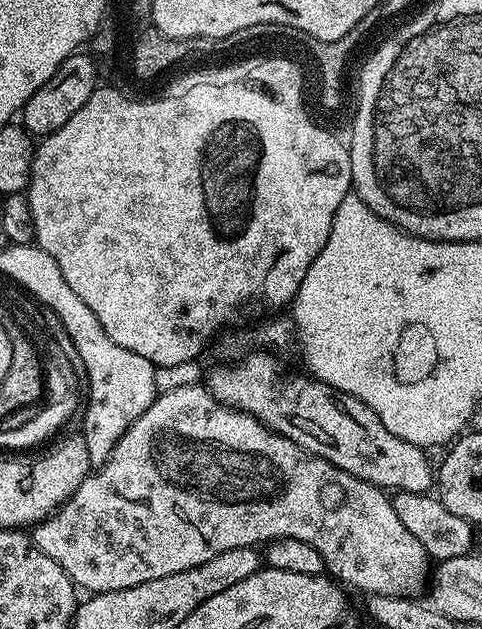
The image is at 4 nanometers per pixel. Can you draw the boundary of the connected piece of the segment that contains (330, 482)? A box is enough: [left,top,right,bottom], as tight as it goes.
[33,383,429,597]

